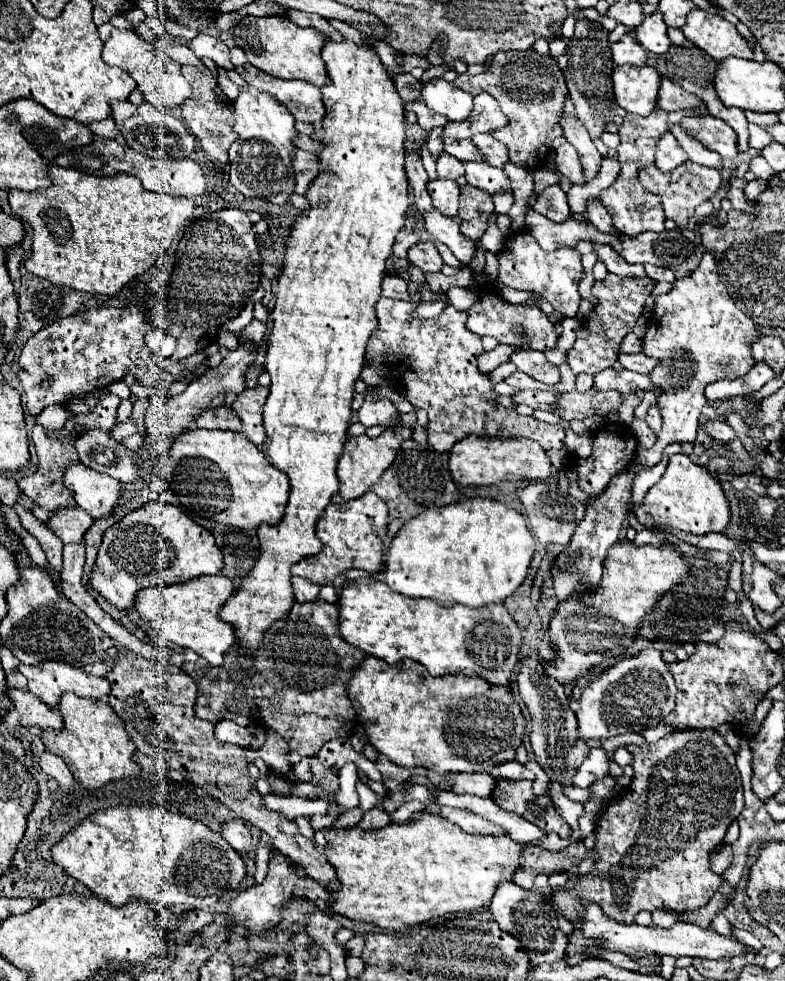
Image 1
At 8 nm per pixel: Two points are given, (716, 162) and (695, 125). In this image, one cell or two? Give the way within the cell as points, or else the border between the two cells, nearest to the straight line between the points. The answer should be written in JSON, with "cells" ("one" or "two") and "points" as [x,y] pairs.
{"cells":"two","points":[[680,124],[687,134],[696,138],[705,148],[719,153],[726,161]]}

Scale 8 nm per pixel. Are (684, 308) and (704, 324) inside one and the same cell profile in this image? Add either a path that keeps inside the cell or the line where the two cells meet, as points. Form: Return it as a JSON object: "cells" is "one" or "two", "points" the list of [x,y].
{"cells":"one","points":[[694,319]]}

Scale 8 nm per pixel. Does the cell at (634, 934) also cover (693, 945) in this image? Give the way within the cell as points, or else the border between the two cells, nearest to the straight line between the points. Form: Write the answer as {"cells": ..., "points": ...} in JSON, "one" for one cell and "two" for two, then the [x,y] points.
{"cells":"one","points":[[665,941]]}

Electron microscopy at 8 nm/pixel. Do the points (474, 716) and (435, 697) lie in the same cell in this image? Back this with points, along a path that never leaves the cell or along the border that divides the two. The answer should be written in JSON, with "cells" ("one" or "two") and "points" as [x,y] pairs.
{"cells":"one","points":[[456,706]]}

